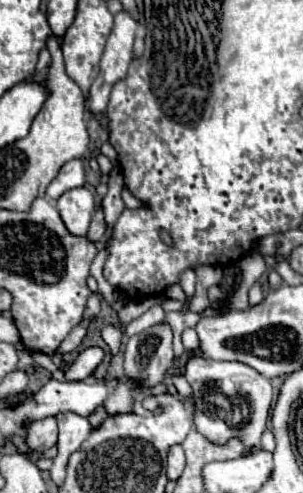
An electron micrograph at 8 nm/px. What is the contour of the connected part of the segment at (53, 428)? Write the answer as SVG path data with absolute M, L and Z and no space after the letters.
M49 416L43 420L31 422L25 440L27 440L29 448L37 450L37 452L45 452L51 446L55 446L57 444L57 422L55 422L55 418Z

